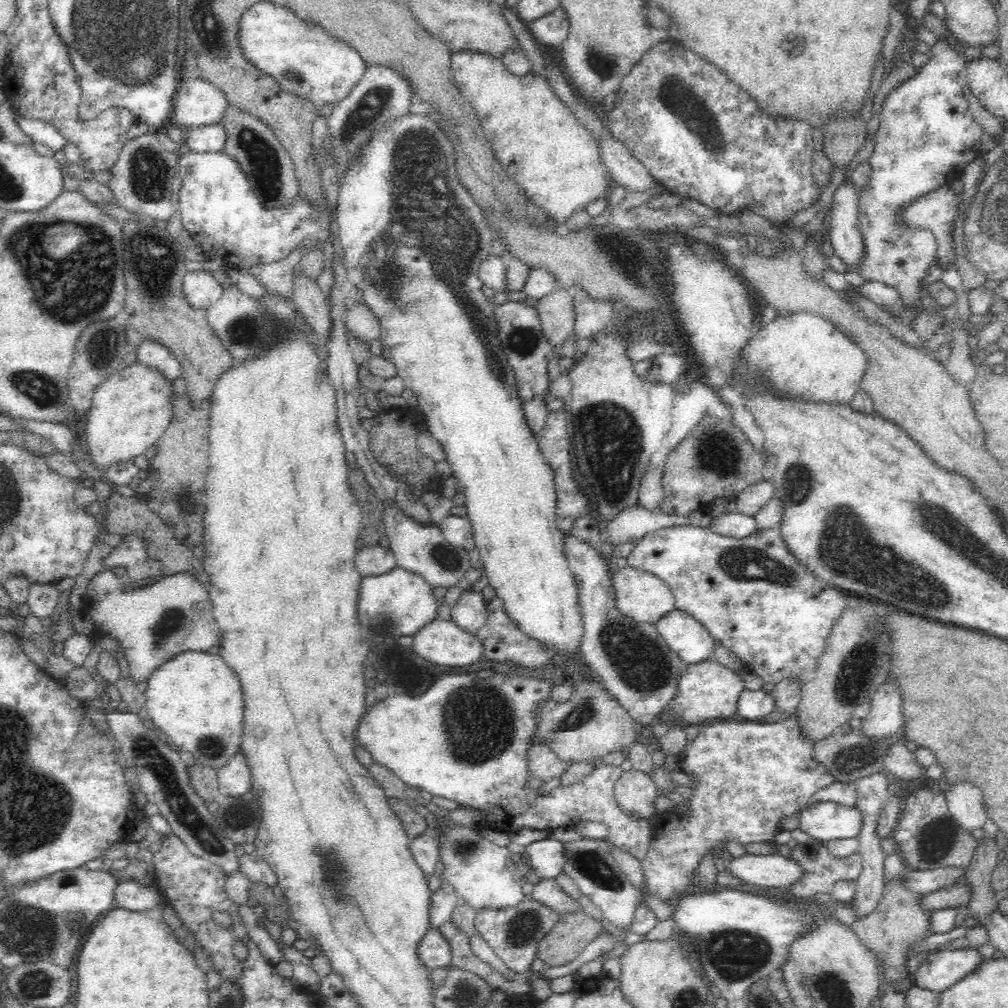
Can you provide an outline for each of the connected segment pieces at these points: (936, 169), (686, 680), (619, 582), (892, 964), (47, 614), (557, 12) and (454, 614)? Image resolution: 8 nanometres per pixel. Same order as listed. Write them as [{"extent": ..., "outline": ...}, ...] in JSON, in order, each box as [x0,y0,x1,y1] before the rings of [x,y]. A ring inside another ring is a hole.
[{"extent":[826,40,981,324],"outline":[[[941,40],[931,46],[928,61],[914,76],[904,80],[885,98],[880,126],[876,133],[875,148],[868,161],[870,163],[870,176],[867,183],[859,190],[858,214],[861,226],[861,239],[863,244],[862,256],[859,258],[858,268],[847,264],[842,257],[833,254],[826,260],[827,268],[837,273],[846,274],[855,272],[868,280],[876,280],[892,286],[901,297],[899,307],[895,314],[902,322],[914,324],[921,314],[920,284],[929,276],[929,270],[937,257],[938,241],[936,235],[922,225],[910,225],[902,212],[918,198],[926,196],[946,183],[952,182],[962,173],[963,168],[973,158],[976,158],[981,148],[981,126],[974,120],[969,109],[967,98],[963,95],[958,74],[966,66],[967,60],[959,56],[952,45]]]},{"extent":[670,657,746,726],"outline":[[[712,657],[699,663],[687,665],[680,676],[676,698],[672,700],[670,706],[676,714],[676,722],[685,726],[704,724],[720,719],[734,719],[738,710],[738,698],[744,690],[746,690],[744,678]]]},{"extent":[612,565,676,623],"outline":[[[626,565],[622,570],[612,573],[614,587],[616,587],[616,605],[622,614],[634,618],[638,622],[655,623],[667,612],[676,609],[676,597],[670,585],[662,581],[654,573],[646,572]]]},{"extent":[847,875,932,994],"outline":[[[904,875],[886,880],[884,894],[876,908],[860,920],[847,926],[854,934],[858,935],[864,948],[874,954],[875,962],[884,972],[884,980],[888,986],[895,988],[896,992],[906,994],[915,986],[915,975],[908,970],[910,952],[918,946],[918,942],[930,938],[932,931],[932,909],[926,909],[923,904],[925,894],[913,892],[907,886]]]},{"extent":[27,582,60,624],"outline":[[[30,582],[27,604],[31,614],[47,624],[54,621],[56,618],[56,610],[54,608],[58,606],[59,595],[60,592],[58,592],[55,582]]]},{"extent":[528,6,570,49],"outline":[[[562,6],[555,8],[548,15],[529,22],[528,28],[535,40],[559,49],[570,32],[568,11]]]},{"extent":[449,588,488,633],"outline":[[[474,588],[463,590],[458,601],[451,608],[449,619],[454,621],[458,627],[474,633],[486,624],[488,618],[487,600],[482,593],[476,592]]]}]

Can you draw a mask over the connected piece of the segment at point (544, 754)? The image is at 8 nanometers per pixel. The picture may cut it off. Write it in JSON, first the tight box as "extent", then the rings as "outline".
{"extent":[529,744,570,781],"outline":[[[535,744],[529,753],[533,778],[549,781],[558,778],[570,767],[567,760],[563,760],[550,746]]]}

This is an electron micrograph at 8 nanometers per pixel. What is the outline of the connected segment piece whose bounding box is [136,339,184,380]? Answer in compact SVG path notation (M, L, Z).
M145 339L136 350L136 358L140 363L158 367L168 379L184 377L184 369L182 369L180 361L172 351L164 346L162 339Z

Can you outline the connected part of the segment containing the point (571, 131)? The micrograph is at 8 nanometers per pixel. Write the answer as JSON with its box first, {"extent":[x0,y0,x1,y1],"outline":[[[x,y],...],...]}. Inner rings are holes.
{"extent":[451,50,611,230],"outline":[[[468,50],[451,53],[451,74],[457,89],[475,110],[475,115],[482,124],[482,130],[490,140],[502,168],[510,172],[510,178],[522,188],[528,202],[538,206],[545,214],[542,224],[544,227],[555,230],[558,226],[566,224],[578,210],[584,210],[588,204],[594,203],[594,200],[607,196],[611,179],[604,173],[606,168],[599,157],[597,142],[557,99],[544,77],[534,73],[516,76],[510,73],[510,69],[506,69],[502,59],[496,60],[487,54]]]}

